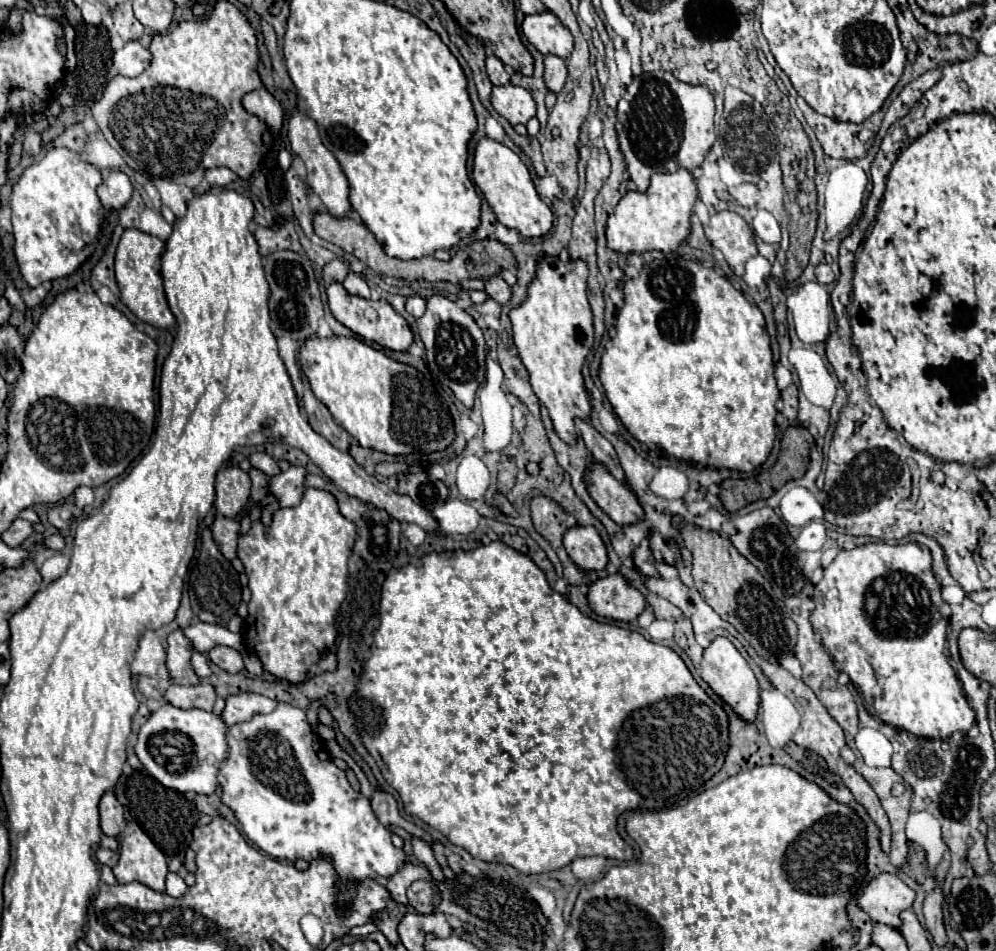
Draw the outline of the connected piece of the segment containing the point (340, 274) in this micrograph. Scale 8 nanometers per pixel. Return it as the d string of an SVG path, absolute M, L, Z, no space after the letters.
M333 259L333 261L329 261L325 267L323 267L323 283L325 283L325 277L329 279L329 281L343 281L345 279L345 275L349 273L349 269L347 269L347 265L343 263L343 261L339 261L339 259Z

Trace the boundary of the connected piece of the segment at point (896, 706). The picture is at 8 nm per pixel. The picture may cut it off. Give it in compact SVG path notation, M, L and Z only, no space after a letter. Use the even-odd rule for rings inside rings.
M867 543L851 551L841 551L815 585L813 601L817 607L811 613L811 625L821 635L823 647L839 671L849 675L859 693L865 699L873 699L873 713L883 723L925 739L947 739L957 731L967 733L973 727L975 713L963 697L961 683L945 657L945 633L949 625L947 603L941 599L941 587L933 579L927 547L917 543Z

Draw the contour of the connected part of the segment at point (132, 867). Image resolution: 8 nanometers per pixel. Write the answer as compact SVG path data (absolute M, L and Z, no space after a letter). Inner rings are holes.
M129 823L121 837L121 855L113 867L119 883L139 881L153 891L165 891L165 877L169 873L166 856L159 847L141 831L137 823Z

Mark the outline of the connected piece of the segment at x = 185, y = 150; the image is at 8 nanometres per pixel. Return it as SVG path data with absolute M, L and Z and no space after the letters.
M217 1L211 15L205 17L205 19L199 19L199 21L179 21L175 27L171 27L167 33L155 33L153 39L151 39L151 45L149 45L149 51L151 51L151 65L135 79L129 79L129 77L115 77L103 97L93 105L91 113L93 113L93 119L97 121L101 133L105 135L105 139L117 149L121 147L131 159L135 159L137 167L141 173L145 173L151 181L157 181L157 179L169 179L177 185L185 185L189 189L197 189L201 187L201 181L203 181L203 173L205 169L211 169L211 167L227 167L231 171L235 171L239 175L239 179L247 181L251 177L251 173L258 169L261 164L263 153L270 153L270 148L263 145L271 145L271 141L274 141L274 136L269 133L267 125L263 121L259 121L257 117L249 115L243 105L241 105L241 95L247 93L247 91L253 91L253 89L259 89L261 87L261 79L259 79L259 73L257 73L257 61L259 61L259 51L257 51L257 39L255 39L255 33L251 29L251 25L247 23L247 19L241 15L241 11L237 7L233 7L231 3L227 1Z

